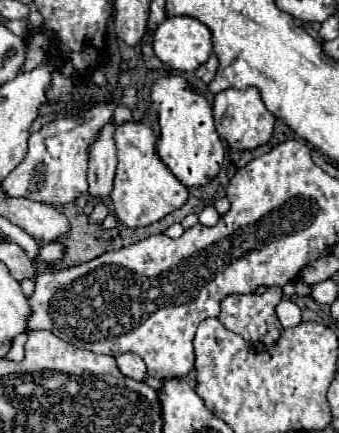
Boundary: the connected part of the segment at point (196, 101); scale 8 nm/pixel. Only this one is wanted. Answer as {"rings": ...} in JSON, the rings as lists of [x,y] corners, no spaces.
{"rings":[[[162,76],[152,86],[152,102],[158,112],[160,140],[158,156],[184,186],[208,184],[224,162],[224,146],[214,128],[212,108],[206,96],[200,96],[182,76]]]}

